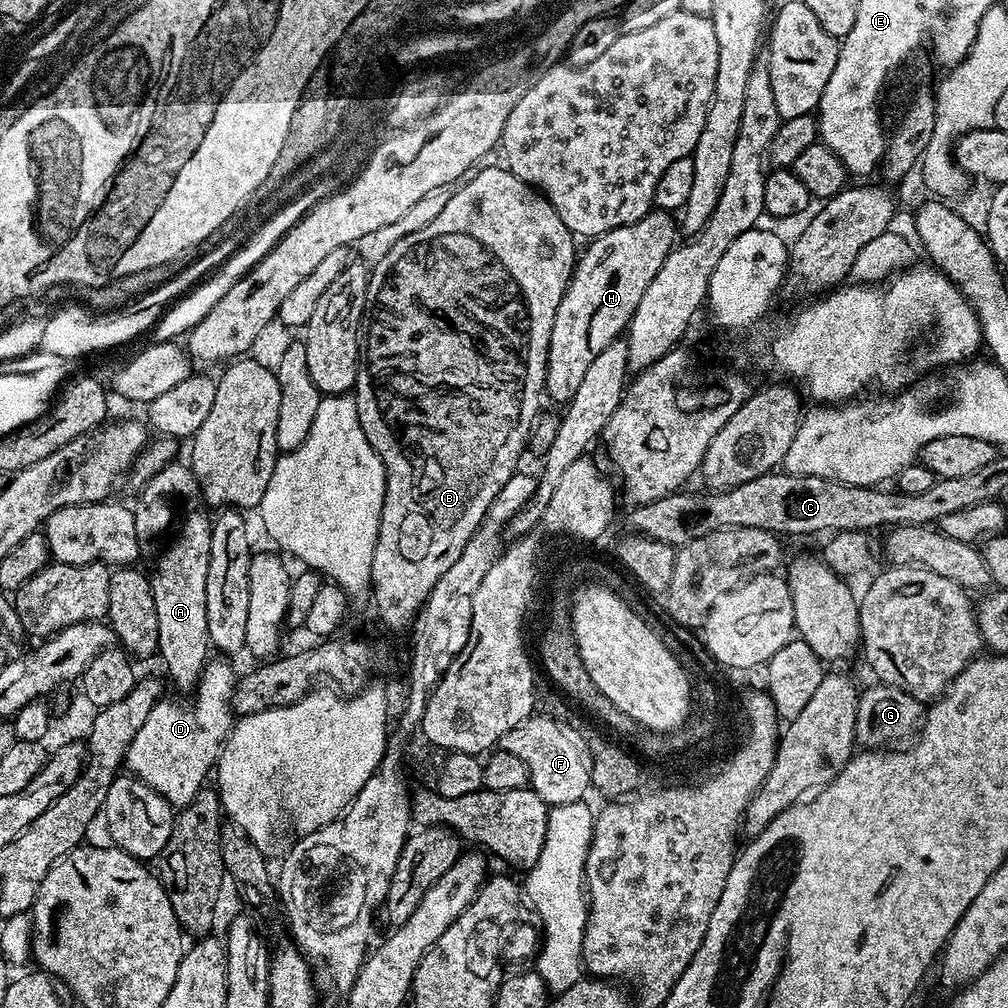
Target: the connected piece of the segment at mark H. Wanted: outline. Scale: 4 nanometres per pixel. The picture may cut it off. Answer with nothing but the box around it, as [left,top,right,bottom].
[544,210,678,406]

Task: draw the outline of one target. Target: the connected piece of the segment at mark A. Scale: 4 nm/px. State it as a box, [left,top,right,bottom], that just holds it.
[134,462,212,689]

